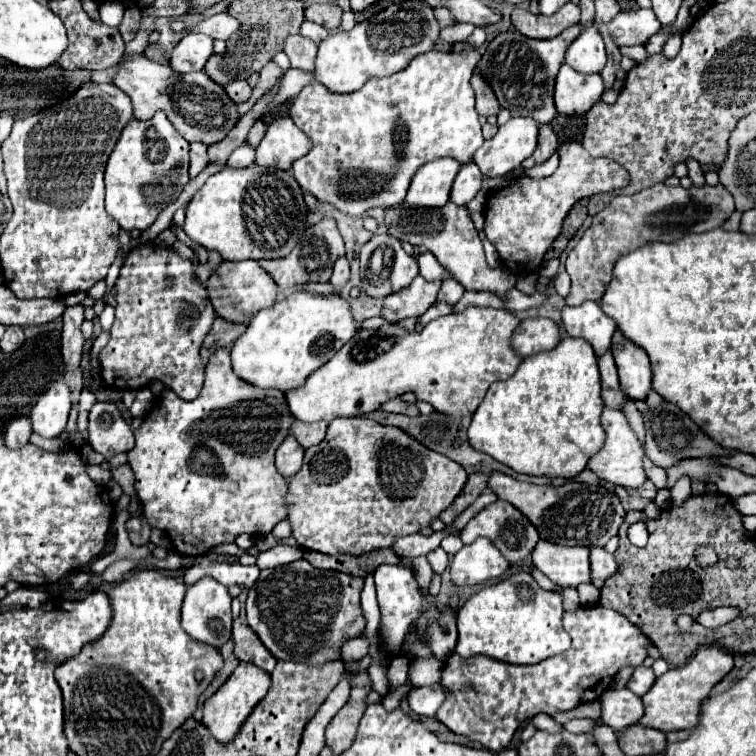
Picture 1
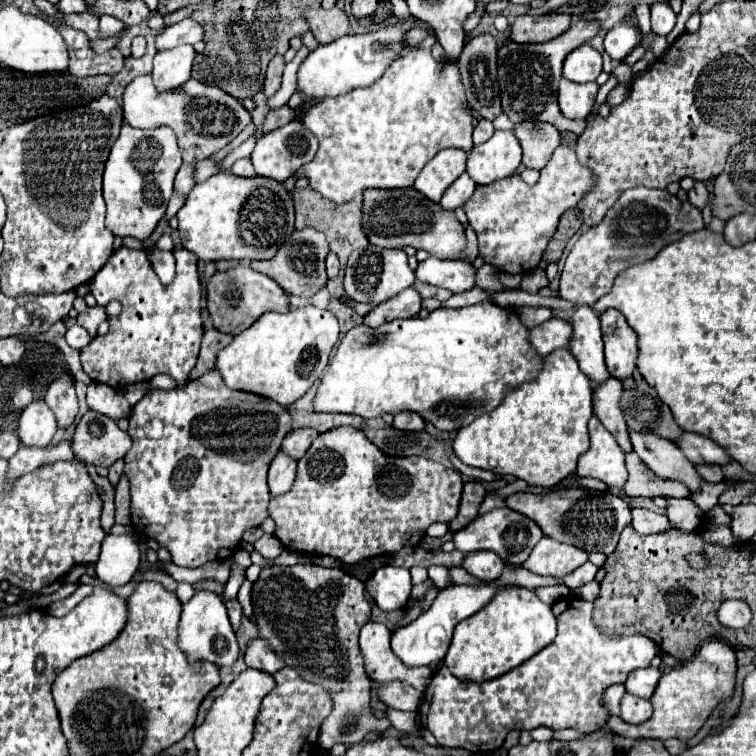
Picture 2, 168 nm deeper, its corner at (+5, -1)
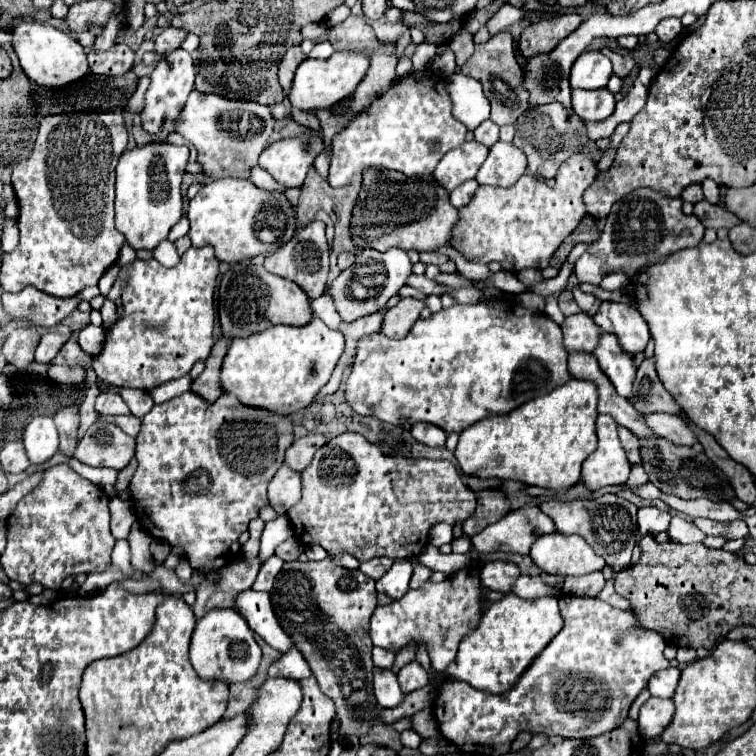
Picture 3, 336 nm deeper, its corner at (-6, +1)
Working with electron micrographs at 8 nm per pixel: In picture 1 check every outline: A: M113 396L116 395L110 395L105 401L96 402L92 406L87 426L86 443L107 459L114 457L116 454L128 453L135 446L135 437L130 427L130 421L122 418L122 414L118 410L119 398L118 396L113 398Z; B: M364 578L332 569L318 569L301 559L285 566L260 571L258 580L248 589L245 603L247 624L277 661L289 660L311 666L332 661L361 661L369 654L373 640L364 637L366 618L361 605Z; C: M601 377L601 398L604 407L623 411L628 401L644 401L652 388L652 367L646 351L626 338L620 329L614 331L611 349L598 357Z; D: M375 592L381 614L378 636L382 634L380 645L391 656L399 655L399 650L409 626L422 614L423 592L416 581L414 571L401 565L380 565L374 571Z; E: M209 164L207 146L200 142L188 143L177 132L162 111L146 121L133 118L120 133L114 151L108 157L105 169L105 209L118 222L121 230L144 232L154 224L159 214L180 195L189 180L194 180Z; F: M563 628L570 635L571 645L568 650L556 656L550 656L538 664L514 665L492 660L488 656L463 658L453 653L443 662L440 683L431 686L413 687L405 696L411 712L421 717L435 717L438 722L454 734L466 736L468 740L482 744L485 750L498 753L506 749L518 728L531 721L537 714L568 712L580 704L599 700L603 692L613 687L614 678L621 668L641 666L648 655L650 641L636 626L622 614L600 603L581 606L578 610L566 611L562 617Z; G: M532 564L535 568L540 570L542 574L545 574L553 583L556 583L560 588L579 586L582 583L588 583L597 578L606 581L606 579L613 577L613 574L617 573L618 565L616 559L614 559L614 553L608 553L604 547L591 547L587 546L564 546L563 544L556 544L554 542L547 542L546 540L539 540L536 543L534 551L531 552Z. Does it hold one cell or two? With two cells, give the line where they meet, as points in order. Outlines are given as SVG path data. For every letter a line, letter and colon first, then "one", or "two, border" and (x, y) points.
A: one
B: two, border (362, 636), (350, 638), (343, 644), (340, 650), (343, 660)
C: two, border (611, 349), (619, 387), (631, 400)
D: one
E: two, border (190, 143), (188, 146), (189, 163), (187, 167), (189, 179)
F: two, border (440, 682), (446, 693), (435, 712), (435, 716)
G: two, border (590, 549), (589, 566), (591, 580)

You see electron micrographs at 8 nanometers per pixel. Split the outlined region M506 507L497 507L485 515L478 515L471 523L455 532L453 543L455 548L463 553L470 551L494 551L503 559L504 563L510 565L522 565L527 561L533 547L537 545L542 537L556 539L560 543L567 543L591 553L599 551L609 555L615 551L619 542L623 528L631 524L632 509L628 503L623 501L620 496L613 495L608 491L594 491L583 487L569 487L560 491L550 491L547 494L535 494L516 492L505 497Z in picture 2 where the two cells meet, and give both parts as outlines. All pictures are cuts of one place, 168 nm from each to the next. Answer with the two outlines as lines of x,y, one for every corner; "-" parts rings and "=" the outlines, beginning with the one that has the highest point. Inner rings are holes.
569,487
560,491
552,490
544,495
516,492
505,497
505,504
507,504
506,507
510,507
513,511
517,511
537,523
537,526
543,532
543,536
556,539
560,543
579,547
588,553
593,551
599,551
605,555
613,553
618,545
619,536
623,528
630,525
632,521
632,509
620,496
613,495
613,493
609,493
608,491
594,491
593,489
585,489
583,487
=
497,507
485,515
478,515
471,523
455,532
453,543
455,548
463,553
470,551
494,551
503,559
504,563
510,565
522,565
527,561
533,547
542,539
543,532
537,523
513,511
510,507

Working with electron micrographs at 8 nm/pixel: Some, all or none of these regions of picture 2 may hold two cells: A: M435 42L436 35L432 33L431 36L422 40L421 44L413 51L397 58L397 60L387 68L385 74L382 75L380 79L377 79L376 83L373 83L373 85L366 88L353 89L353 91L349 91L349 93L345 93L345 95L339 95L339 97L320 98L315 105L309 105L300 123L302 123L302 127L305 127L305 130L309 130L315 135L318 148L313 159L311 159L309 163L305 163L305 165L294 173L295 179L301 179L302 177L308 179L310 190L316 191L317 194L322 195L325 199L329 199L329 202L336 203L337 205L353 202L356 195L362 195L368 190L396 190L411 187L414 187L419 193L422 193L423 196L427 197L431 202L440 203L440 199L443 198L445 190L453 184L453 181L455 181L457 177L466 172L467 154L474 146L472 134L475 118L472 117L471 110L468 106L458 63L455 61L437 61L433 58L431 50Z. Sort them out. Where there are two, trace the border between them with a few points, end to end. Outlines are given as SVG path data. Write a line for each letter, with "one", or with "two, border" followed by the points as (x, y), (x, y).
A: two, border (467, 152), (453, 147), (442, 148), (422, 167), (412, 186)

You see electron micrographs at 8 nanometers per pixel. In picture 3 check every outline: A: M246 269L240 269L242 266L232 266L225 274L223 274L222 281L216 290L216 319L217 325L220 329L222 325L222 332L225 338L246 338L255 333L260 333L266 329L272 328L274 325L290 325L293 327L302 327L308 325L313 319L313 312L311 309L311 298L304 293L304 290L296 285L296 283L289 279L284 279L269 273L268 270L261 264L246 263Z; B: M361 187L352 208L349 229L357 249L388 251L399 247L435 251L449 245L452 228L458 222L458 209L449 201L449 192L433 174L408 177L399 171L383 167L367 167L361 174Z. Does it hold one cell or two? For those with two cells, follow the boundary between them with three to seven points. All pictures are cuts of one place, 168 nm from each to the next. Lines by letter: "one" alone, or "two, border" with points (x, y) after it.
A: one
B: one

